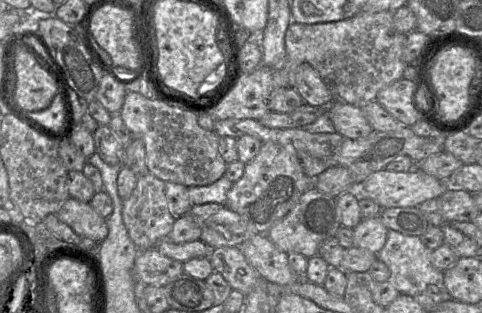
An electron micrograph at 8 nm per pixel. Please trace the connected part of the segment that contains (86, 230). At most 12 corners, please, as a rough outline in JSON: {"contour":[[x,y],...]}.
{"contour":[[69,197],[56,215],[97,243],[108,235],[106,219],[90,202]]}

